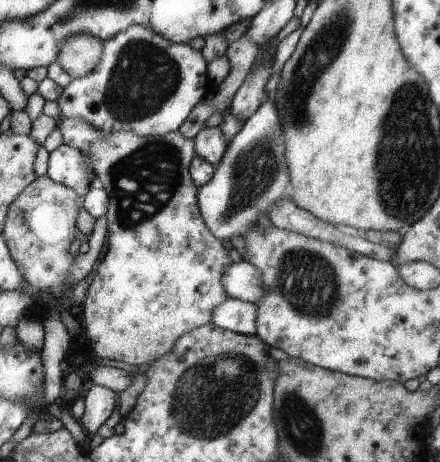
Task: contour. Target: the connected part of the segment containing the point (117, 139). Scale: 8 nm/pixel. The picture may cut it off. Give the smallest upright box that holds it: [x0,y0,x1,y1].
[57,118,231,369]

